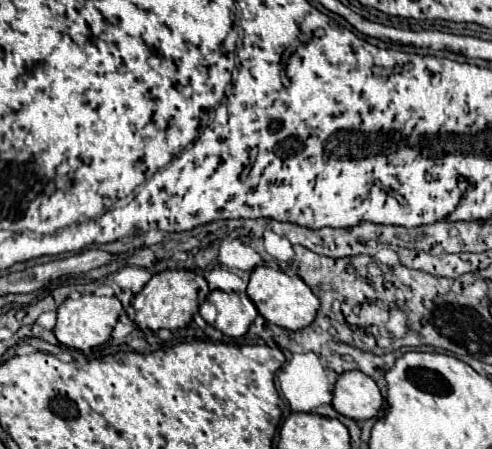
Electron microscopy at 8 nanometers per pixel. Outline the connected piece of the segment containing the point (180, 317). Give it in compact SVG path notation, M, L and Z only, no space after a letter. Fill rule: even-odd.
M167 270L161 274L155 274L145 288L135 294L133 298L133 308L135 308L135 322L141 330L161 330L161 328L169 328L169 330L177 330L187 326L193 316L199 312L199 306L205 302L209 294L207 282L203 276L191 272L191 270Z

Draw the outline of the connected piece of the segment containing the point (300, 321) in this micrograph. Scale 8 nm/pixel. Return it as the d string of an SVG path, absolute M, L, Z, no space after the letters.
M257 266L251 272L251 280L247 284L247 296L255 302L255 308L267 322L287 328L291 332L309 326L315 320L319 308L319 298L299 276L287 276L285 272L275 270L271 266Z

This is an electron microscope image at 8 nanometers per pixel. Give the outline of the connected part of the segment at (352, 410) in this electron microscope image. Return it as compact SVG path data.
M343 372L333 390L333 408L353 420L373 418L383 404L377 384L363 372Z

